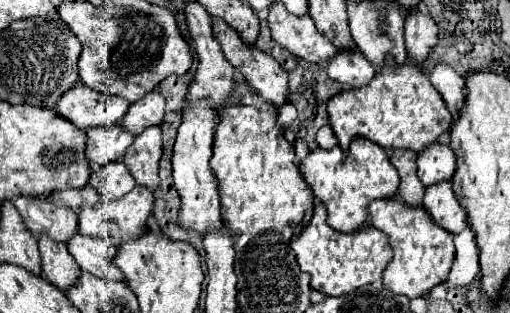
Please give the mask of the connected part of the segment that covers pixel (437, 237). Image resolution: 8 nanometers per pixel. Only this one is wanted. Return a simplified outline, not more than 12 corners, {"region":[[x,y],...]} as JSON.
{"region":[[369,203],[389,235],[383,283],[407,297],[447,281],[453,233],[425,207]]}

